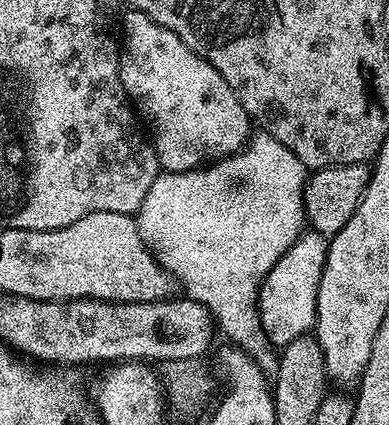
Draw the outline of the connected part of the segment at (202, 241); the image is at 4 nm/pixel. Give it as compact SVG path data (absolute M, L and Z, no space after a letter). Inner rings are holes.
M259 133L252 136L246 147L237 154L230 155L228 158L220 159L218 163L208 164L205 167L195 168L187 171L160 172L158 179L153 181L141 209L137 213L139 234L143 236L143 243L146 244L148 251L158 259L159 264L166 269L167 273L179 284L183 285L184 296L188 299L201 303L211 313L216 321L218 330L226 335L226 339L232 346L238 347L246 352L255 362L264 362L265 354L271 351L271 346L263 334L263 328L259 319L259 287L262 285L269 270L277 263L299 239L306 226L306 215L304 213L303 189L309 178L309 173L304 163L295 154L290 153L276 139L268 135Z

